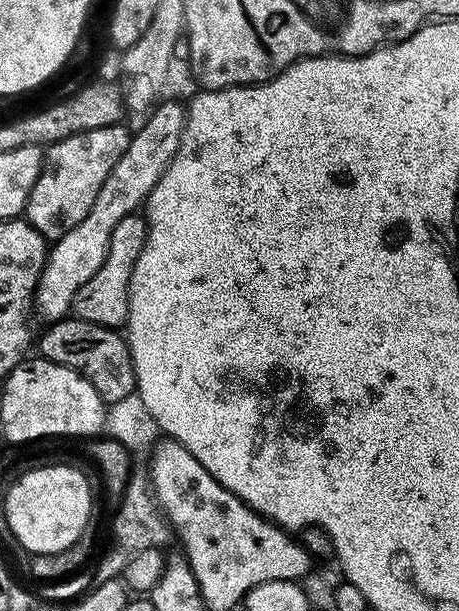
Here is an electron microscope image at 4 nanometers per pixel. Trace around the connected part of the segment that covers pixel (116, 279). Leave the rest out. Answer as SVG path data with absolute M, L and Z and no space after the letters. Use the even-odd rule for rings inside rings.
M134 213L123 217L119 225L115 225L115 233L111 233L111 245L107 245L107 257L103 257L103 265L79 293L75 293L72 314L83 321L91 321L104 327L121 329L129 321L129 286L131 273L135 273L135 261L139 261L139 253L143 253L143 245L147 241L149 224L144 214Z

